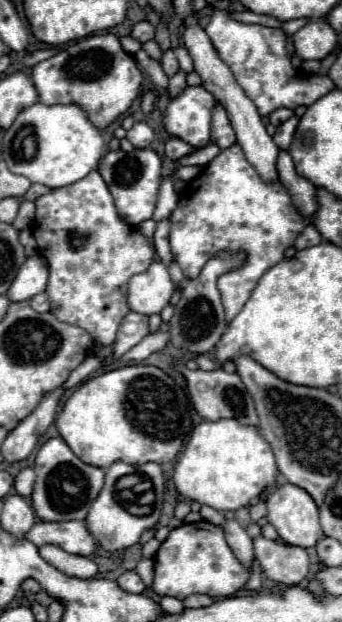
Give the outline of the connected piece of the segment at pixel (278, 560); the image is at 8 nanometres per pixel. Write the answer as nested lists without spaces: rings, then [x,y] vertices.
[[[264,536],[254,540],[254,556],[266,578],[286,586],[300,584],[310,568],[310,560],[304,548],[290,546],[280,540],[268,540]]]

